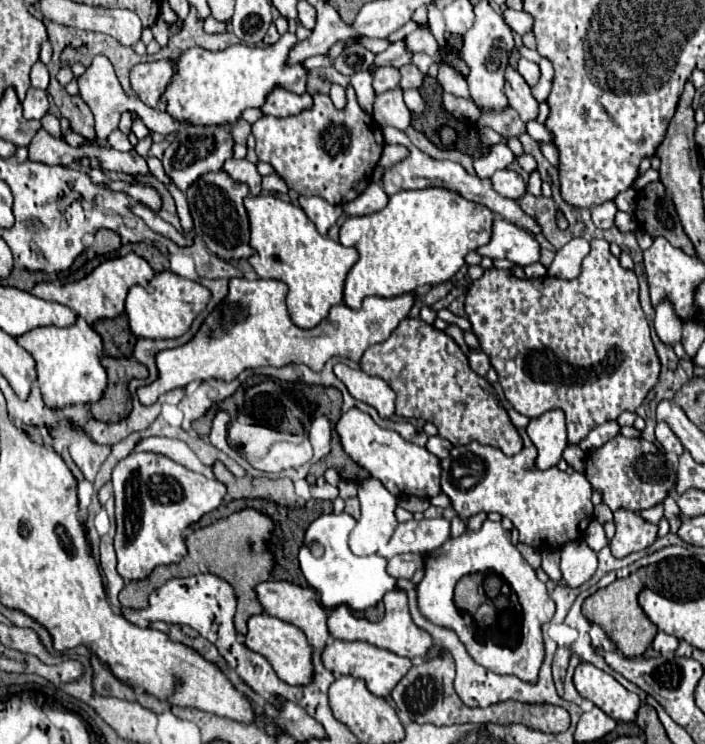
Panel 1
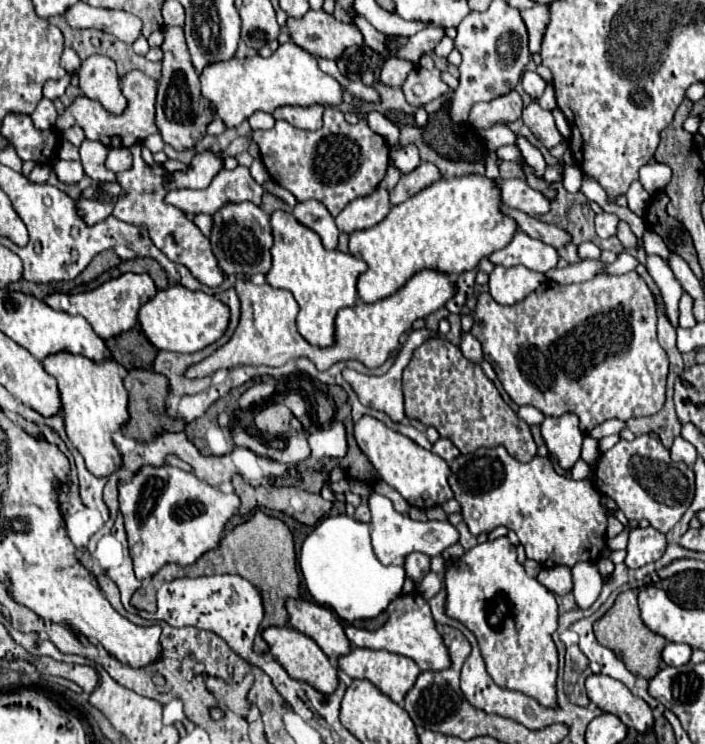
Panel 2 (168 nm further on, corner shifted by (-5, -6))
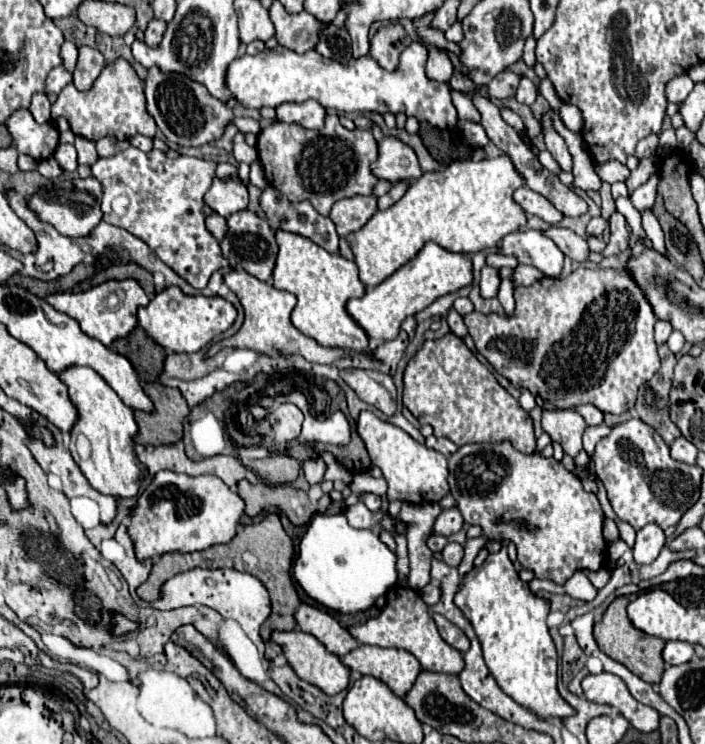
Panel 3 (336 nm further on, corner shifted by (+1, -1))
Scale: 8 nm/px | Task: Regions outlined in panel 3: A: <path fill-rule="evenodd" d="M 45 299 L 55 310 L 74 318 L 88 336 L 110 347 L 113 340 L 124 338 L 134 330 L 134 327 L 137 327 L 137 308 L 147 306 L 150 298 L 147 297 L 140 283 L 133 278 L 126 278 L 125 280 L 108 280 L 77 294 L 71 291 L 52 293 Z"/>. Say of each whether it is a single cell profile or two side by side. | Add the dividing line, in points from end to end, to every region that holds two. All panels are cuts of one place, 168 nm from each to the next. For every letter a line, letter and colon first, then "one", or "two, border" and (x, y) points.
A: one

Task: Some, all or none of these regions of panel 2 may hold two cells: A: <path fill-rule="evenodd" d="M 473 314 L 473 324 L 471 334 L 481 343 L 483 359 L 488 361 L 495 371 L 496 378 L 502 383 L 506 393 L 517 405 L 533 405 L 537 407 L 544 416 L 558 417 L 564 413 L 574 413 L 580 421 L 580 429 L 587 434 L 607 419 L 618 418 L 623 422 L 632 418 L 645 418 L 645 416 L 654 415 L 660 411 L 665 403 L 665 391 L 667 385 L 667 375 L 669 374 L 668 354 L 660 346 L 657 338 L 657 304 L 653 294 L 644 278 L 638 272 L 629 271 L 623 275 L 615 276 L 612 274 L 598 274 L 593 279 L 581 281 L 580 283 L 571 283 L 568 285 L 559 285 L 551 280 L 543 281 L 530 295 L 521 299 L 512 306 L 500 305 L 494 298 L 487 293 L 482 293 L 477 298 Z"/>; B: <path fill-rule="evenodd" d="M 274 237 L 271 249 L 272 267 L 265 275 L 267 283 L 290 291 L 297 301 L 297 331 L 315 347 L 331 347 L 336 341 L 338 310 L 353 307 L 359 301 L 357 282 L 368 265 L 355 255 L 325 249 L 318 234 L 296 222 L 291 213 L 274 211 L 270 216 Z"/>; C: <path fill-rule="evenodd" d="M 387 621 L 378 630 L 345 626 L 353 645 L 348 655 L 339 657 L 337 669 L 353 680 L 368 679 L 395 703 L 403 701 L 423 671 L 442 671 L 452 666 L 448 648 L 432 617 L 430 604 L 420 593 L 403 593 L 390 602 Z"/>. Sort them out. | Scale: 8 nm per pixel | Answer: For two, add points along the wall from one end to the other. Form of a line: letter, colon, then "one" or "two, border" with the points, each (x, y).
A: one
B: one
C: two, border (353, 646), (384, 649), (403, 654), (409, 657), (421, 671)

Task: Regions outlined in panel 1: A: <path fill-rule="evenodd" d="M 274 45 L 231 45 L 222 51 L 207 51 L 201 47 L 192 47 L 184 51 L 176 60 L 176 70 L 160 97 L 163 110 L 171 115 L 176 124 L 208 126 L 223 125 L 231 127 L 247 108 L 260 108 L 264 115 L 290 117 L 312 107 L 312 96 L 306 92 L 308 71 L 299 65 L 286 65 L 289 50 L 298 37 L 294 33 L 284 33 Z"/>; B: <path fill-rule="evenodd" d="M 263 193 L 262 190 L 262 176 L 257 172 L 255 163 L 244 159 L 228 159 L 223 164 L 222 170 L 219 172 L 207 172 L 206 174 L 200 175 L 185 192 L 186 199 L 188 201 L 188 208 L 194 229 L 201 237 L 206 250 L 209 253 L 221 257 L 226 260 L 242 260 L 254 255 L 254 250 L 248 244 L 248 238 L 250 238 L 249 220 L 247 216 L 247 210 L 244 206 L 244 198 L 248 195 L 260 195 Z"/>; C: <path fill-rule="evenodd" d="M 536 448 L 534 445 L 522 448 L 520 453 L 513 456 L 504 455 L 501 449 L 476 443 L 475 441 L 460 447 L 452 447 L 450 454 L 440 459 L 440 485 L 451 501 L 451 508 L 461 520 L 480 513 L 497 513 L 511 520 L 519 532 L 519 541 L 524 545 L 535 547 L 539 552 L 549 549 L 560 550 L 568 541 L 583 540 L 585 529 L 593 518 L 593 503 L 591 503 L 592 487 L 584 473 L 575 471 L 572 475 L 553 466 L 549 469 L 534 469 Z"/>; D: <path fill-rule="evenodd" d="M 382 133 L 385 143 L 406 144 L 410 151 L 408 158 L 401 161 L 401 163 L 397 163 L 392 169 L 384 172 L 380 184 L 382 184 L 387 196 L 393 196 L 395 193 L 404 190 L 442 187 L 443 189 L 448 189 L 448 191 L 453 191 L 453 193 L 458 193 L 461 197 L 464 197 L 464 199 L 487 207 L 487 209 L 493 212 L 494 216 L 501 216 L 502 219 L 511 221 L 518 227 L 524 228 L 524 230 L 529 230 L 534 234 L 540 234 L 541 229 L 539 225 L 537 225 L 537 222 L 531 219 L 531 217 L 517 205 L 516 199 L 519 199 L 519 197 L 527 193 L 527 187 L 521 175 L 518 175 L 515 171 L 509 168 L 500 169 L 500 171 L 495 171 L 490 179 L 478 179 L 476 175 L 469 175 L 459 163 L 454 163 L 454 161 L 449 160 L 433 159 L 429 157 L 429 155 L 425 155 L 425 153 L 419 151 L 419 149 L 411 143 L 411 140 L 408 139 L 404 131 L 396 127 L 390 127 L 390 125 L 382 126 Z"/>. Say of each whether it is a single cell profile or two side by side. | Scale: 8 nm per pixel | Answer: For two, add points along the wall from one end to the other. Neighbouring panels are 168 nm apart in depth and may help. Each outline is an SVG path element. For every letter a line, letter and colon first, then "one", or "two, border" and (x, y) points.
A: two, border (305, 92), (293, 92), (277, 84), (267, 93), (260, 108)
B: two, border (221, 170), (224, 170), (237, 181), (243, 182), (250, 193)
C: one
D: two, border (490, 179), (491, 185), (502, 196), (515, 200)

